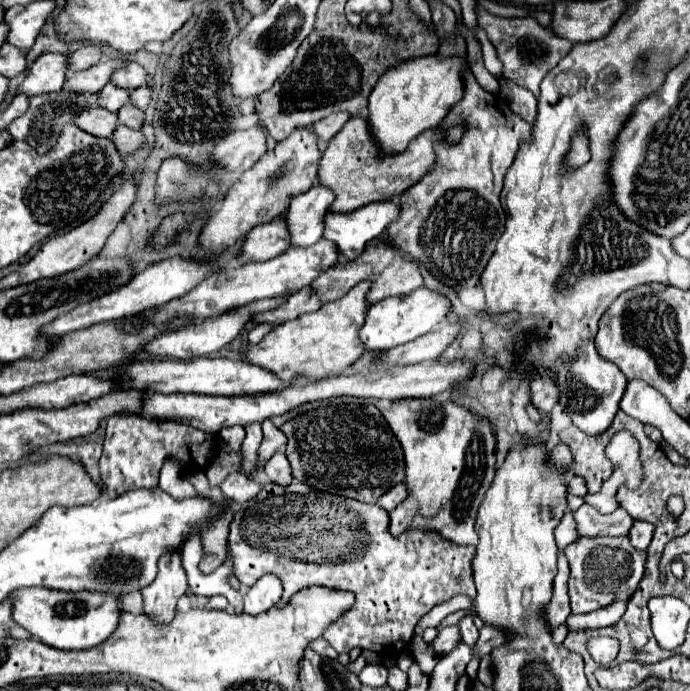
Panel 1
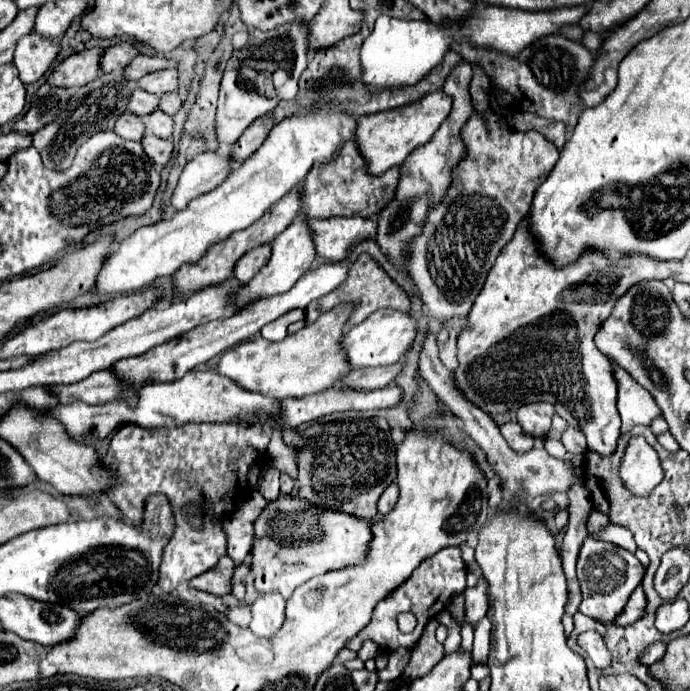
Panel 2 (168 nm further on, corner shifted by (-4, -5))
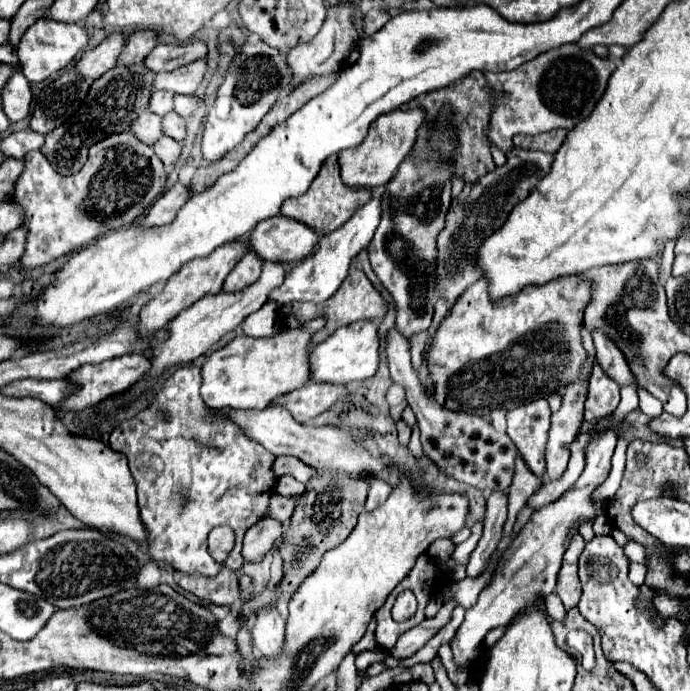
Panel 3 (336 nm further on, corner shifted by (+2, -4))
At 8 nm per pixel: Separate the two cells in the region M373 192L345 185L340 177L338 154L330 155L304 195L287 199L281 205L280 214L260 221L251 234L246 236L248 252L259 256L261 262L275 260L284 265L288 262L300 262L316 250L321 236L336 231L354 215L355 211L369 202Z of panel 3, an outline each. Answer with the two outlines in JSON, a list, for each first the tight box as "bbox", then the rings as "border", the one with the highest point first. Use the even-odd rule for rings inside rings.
[{"bbox":[280,154,373,236],"border":[[[334,154],[324,161],[319,174],[304,195],[287,199],[281,205],[280,214],[288,217],[288,219],[296,219],[296,221],[304,223],[320,236],[329,235],[329,233],[336,231],[338,227],[343,226],[354,215],[355,211],[369,202],[373,192],[372,190],[354,189],[345,185],[340,177],[338,154]]]},{"bbox":[245,214,321,265],"border":[[[278,214],[260,221],[245,242],[248,252],[259,256],[261,262],[275,260],[287,265],[310,256],[319,239],[321,236],[304,223]]]}]

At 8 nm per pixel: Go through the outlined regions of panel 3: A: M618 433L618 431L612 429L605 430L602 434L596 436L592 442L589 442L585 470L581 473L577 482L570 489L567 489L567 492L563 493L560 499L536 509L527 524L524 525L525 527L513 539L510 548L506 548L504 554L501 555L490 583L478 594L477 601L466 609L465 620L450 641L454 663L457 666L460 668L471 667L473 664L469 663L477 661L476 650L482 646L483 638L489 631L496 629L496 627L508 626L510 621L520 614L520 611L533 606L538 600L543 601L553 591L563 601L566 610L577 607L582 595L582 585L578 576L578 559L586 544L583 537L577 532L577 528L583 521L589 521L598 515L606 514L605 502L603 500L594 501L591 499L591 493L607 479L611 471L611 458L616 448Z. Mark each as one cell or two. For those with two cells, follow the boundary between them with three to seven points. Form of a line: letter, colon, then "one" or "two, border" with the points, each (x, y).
A: two, border (576, 532), (569, 538), (568, 546), (563, 554), (561, 566), (557, 573), (554, 590)

